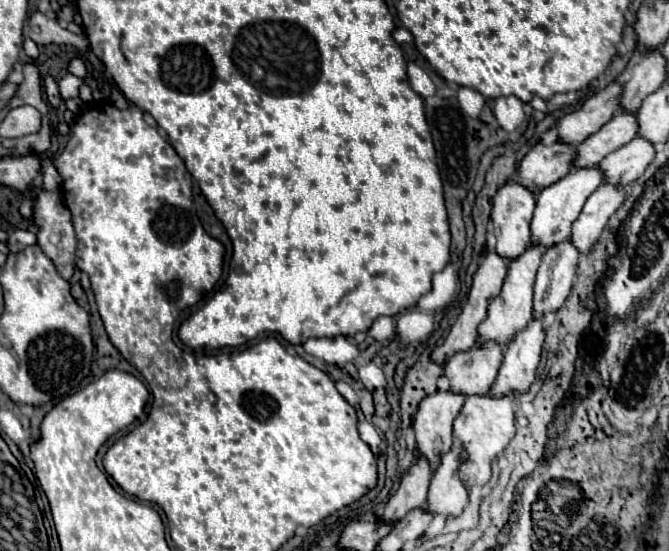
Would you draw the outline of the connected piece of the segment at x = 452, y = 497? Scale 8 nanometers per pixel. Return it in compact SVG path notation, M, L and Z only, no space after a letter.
M450 449L446 453L446 461L434 473L428 493L426 511L432 515L458 517L468 503L468 493L462 489L462 481L458 481L458 453Z

